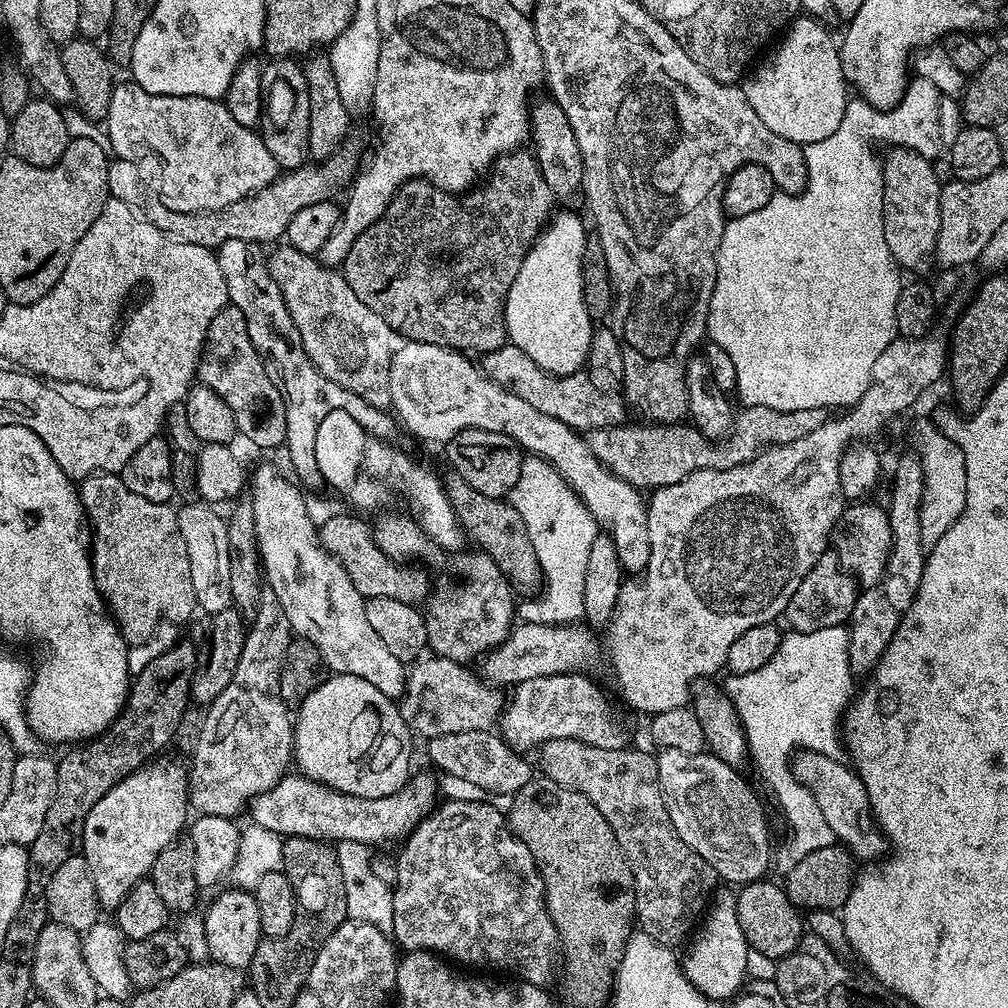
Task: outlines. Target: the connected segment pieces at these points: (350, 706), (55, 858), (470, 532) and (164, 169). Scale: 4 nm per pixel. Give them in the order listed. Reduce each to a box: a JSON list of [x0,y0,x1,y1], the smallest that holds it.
[[292,675,414,798],[30,640,197,870],[442,471,544,593],[106,82,282,212]]

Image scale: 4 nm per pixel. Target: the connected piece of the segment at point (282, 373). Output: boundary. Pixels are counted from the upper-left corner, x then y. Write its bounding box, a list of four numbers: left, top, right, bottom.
[215,240,397,485]

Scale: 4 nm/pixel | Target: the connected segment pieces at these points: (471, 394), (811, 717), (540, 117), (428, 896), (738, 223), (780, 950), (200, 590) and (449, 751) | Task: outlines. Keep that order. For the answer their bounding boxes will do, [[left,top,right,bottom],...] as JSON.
[[390,341,650,574],[727,624,854,874],[530,98,584,209],[390,800,558,988],[708,76,942,410],[736,878,806,962],[177,502,233,614],[427,730,534,796]]

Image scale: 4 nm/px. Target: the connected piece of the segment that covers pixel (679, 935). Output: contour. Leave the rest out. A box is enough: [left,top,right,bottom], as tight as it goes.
[535,740,718,946]

